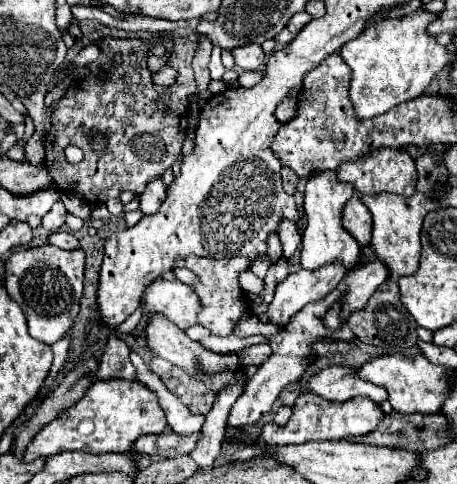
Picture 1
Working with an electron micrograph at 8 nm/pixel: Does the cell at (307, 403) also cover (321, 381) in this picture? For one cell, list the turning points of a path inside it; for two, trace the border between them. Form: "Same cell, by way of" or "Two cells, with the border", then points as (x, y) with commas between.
Two cells, with the border (310, 393), (321, 396), (330, 402), (339, 403), (354, 399), (359, 395), (367, 396), (370, 400), (380, 405)

